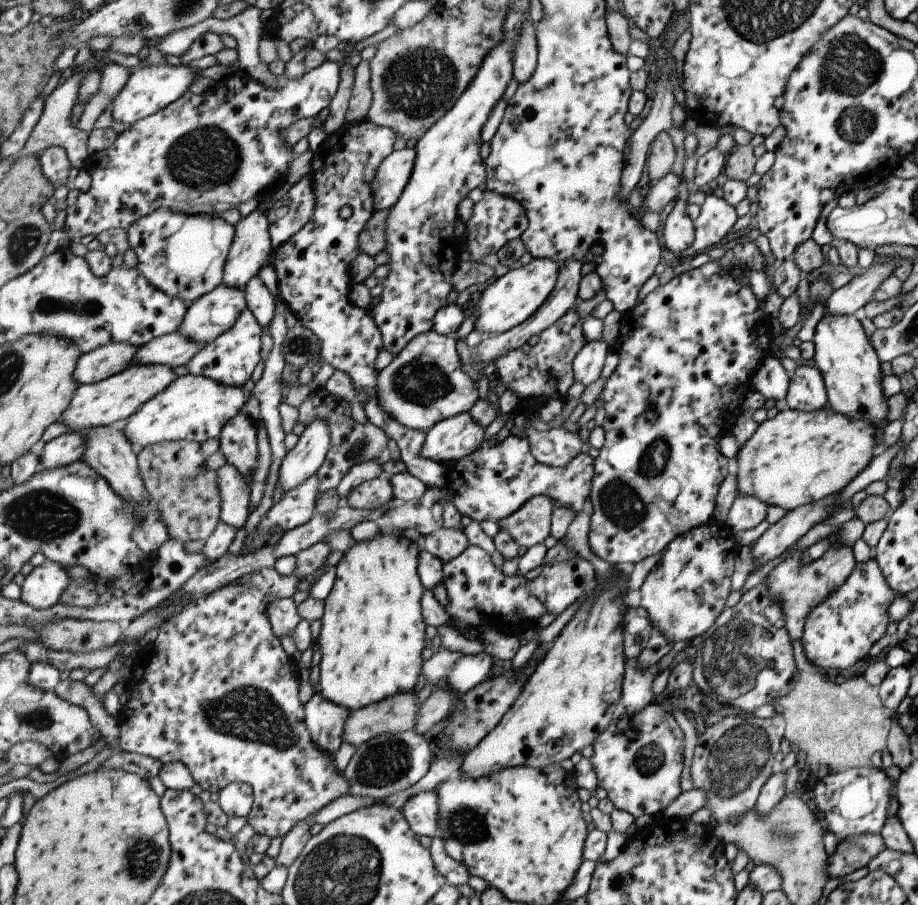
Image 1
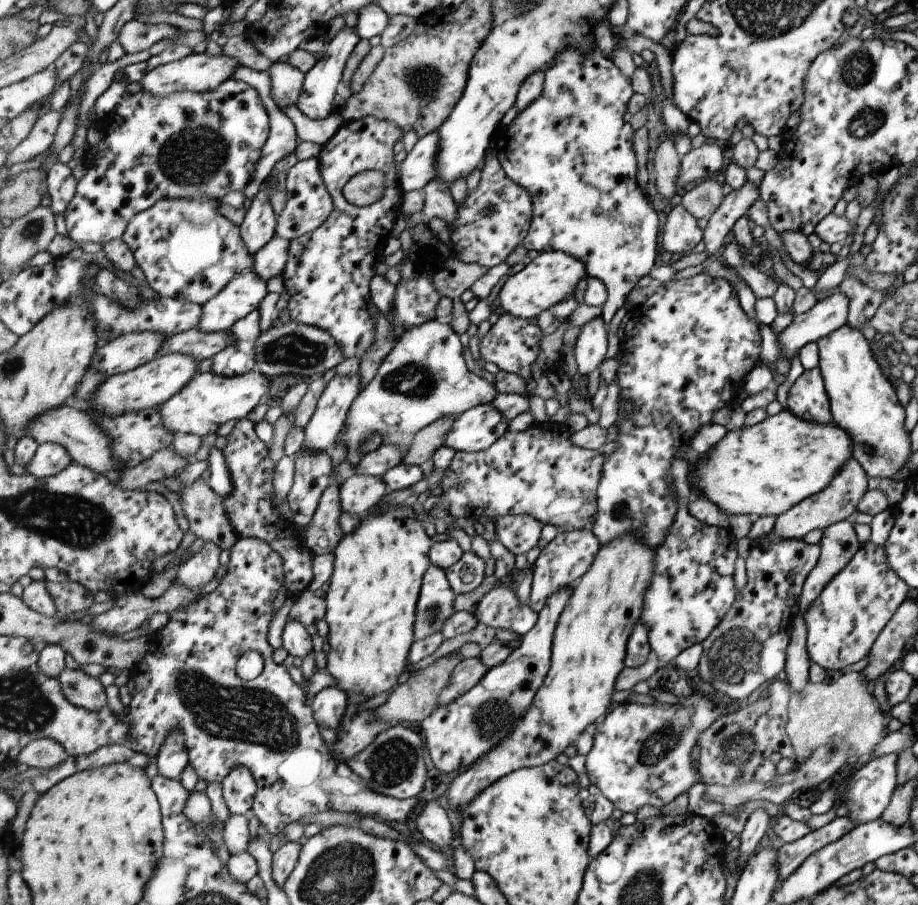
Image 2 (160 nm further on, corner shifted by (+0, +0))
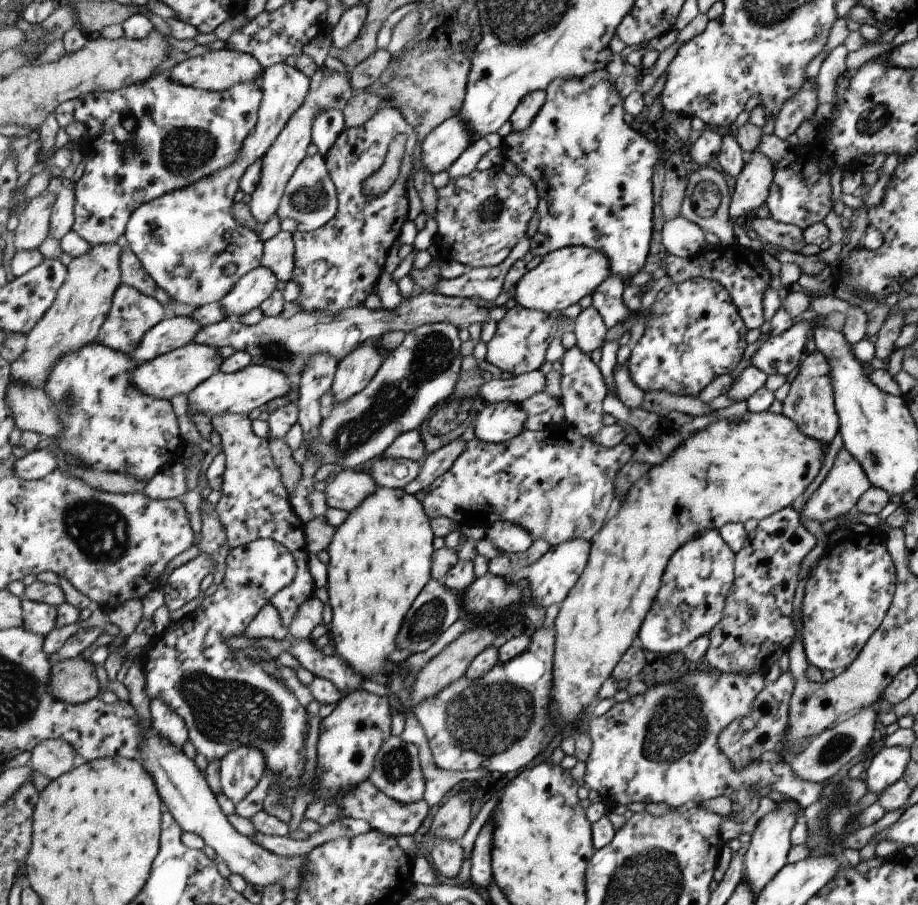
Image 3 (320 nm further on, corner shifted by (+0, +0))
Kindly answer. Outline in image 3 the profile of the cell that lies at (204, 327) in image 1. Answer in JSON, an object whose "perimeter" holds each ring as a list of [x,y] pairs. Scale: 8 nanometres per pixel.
{"perimeter":[[[263,265],[257,267],[222,298],[225,312],[233,318],[241,318],[254,308],[259,308],[277,290],[277,284],[279,279],[275,272]]]}

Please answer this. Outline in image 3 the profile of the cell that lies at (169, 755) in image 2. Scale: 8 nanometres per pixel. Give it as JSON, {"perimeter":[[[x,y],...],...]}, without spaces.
{"perimeter":[[[155,697],[150,701],[151,722],[159,734],[168,742],[180,749],[190,740],[187,723],[177,714],[163,697]]]}

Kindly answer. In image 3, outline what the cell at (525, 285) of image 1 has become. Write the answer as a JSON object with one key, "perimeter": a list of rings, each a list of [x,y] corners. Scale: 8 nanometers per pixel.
{"perimeter":[[[573,245],[549,253],[534,269],[527,272],[516,284],[517,304],[540,311],[555,312],[577,304],[592,294],[613,275],[611,259],[601,249]]]}

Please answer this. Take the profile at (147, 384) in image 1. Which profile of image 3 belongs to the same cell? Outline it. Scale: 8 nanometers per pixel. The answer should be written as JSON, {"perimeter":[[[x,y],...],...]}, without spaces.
{"perimeter":[[[193,342],[170,353],[159,355],[153,361],[147,361],[139,365],[132,381],[139,390],[142,390],[149,396],[170,400],[177,394],[188,395],[202,382],[209,380],[214,374],[222,370],[224,360],[216,346]]]}

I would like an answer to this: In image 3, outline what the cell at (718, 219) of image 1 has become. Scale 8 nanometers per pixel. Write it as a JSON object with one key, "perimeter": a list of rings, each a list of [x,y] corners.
{"perimeter":[[[755,147],[751,159],[741,167],[736,176],[735,186],[730,194],[728,215],[732,222],[745,221],[746,214],[763,204],[773,173],[771,161]]]}

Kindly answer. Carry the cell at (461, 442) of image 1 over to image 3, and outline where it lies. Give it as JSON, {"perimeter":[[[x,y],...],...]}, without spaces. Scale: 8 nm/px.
{"perimeter":[[[503,401],[487,404],[474,424],[475,436],[490,443],[504,443],[525,429],[528,412],[518,403]]]}

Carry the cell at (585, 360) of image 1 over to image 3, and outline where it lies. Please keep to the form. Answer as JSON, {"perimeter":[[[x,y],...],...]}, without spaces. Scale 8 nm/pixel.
{"perimeter":[[[591,304],[575,318],[577,345],[589,354],[597,348],[603,348],[607,329],[603,315]]]}

